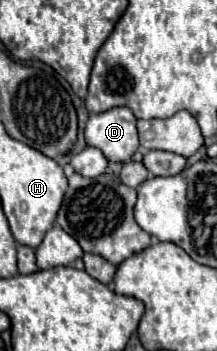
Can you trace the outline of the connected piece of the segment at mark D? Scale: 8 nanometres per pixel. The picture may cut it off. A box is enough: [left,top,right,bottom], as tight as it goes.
[84,108,138,162]

